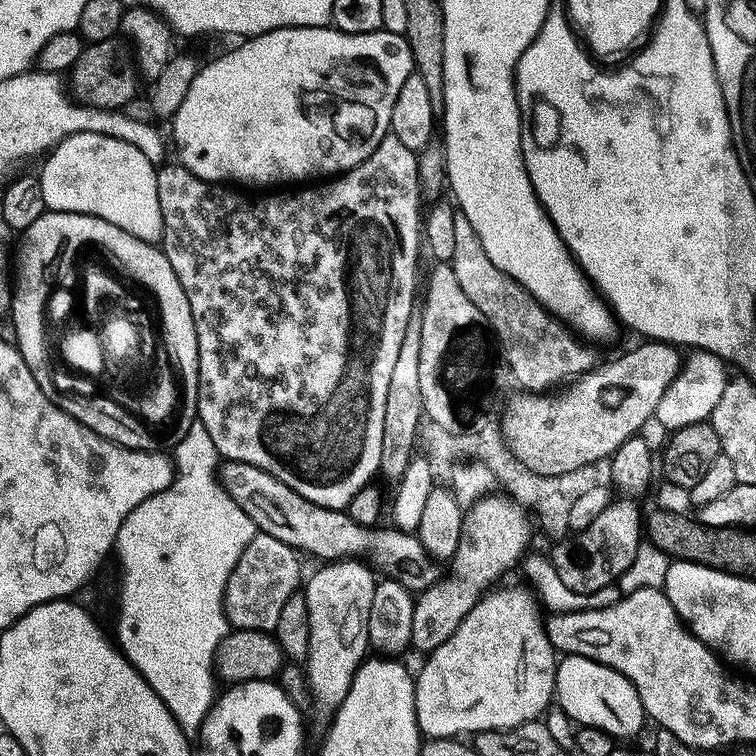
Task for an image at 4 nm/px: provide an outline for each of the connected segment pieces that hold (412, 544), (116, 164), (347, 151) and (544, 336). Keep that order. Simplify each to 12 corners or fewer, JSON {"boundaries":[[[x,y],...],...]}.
{"boundaries":[[[233,460],[218,480],[257,533],[366,558],[413,594],[442,579],[419,535],[363,528]],[[109,136],[66,138],[47,211],[159,245],[158,168]],[[291,28],[204,64],[179,163],[256,190],[390,135],[407,35]],[[456,213],[451,262],[511,379],[548,394],[597,349],[490,262]]]}

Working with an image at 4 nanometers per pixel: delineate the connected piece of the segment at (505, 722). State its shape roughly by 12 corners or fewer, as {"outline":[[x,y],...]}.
{"outline":[[527,587],[485,595],[415,677],[429,741],[510,732],[556,700]]}

